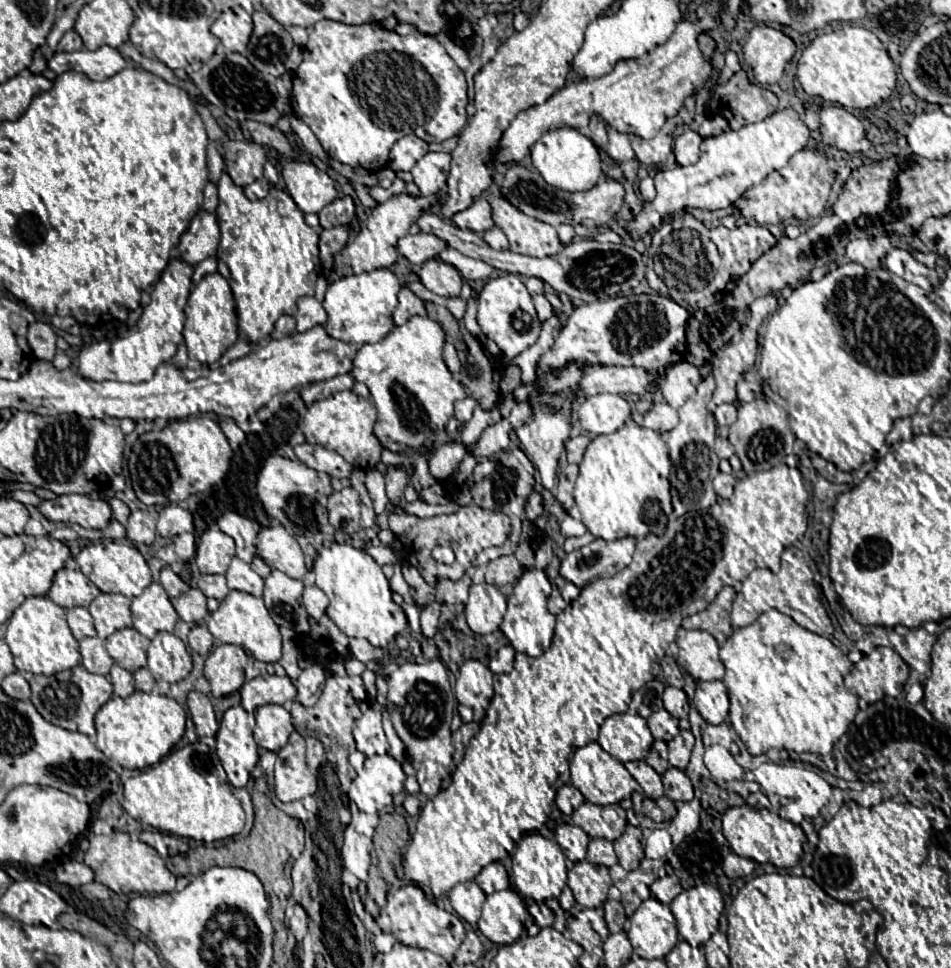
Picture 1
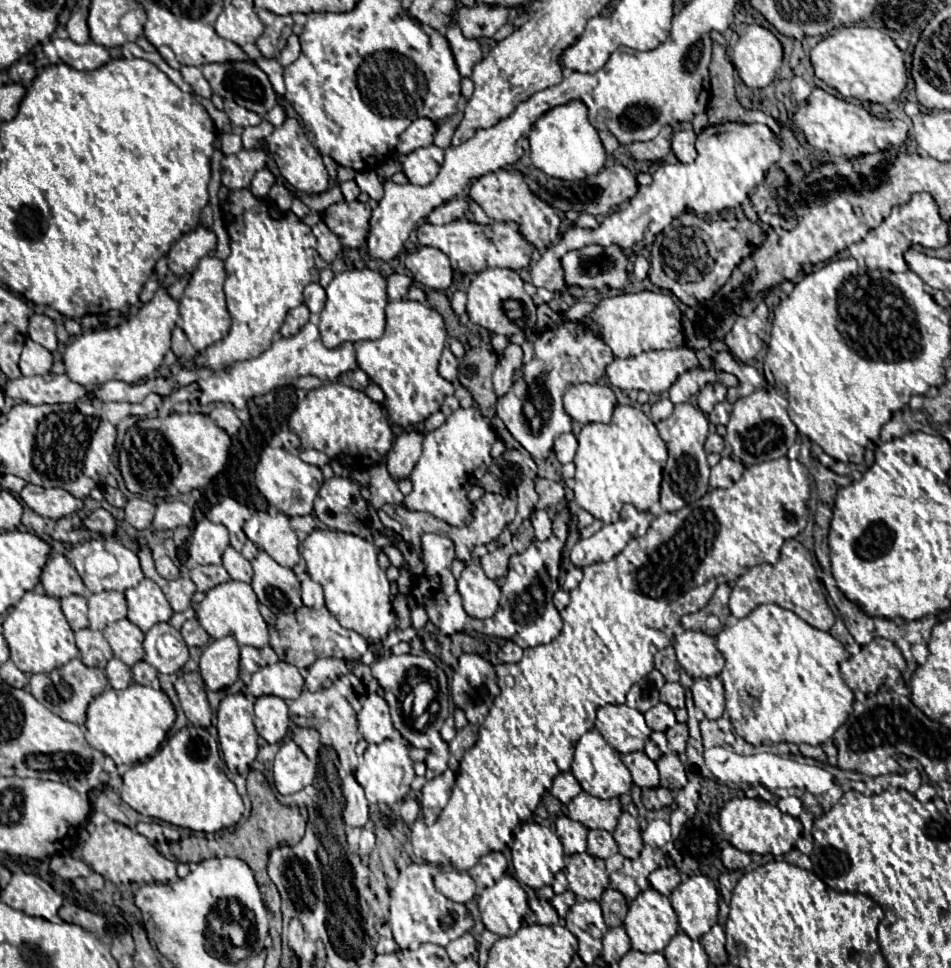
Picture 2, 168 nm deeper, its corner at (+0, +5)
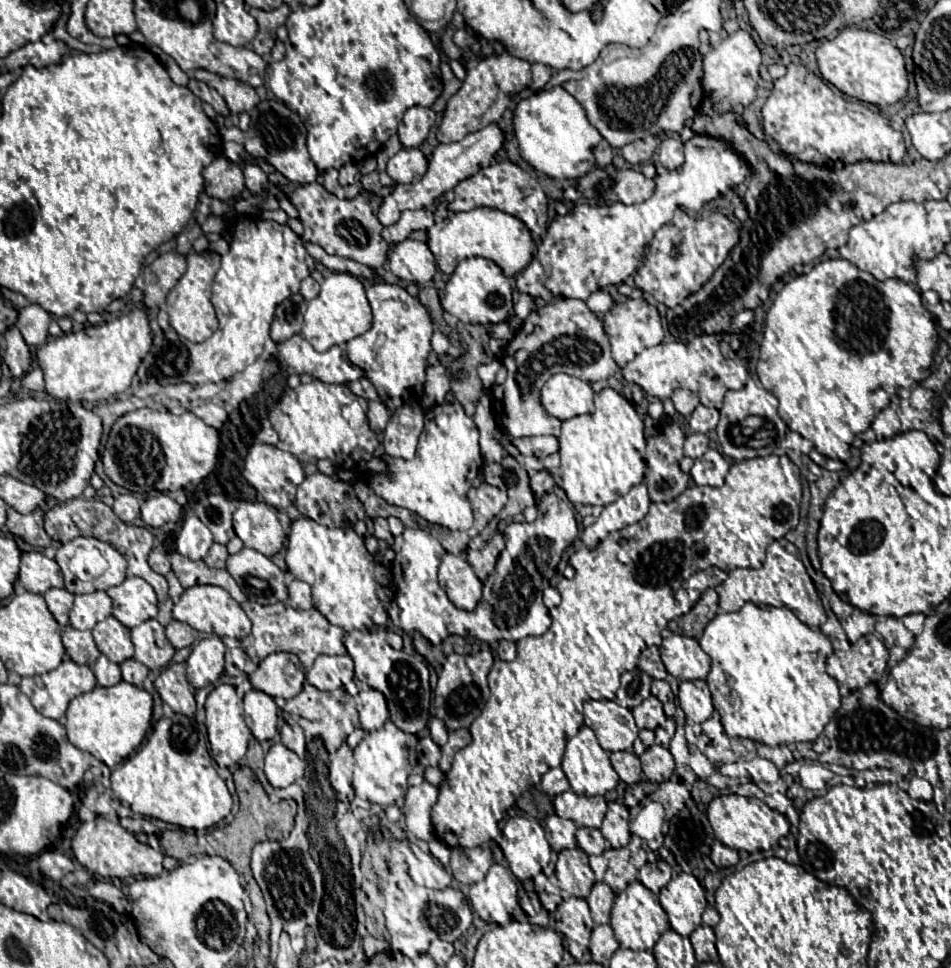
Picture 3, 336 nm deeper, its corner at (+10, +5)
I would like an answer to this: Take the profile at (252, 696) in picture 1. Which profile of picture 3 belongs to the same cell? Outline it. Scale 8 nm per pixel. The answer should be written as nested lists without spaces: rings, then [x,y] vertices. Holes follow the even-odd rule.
[[[276,652],[276,654],[268,656],[266,660],[262,660],[258,664],[256,672],[250,674],[252,686],[256,690],[266,692],[272,698],[276,698],[276,696],[292,698],[292,696],[296,696],[302,690],[304,680],[306,680],[304,670],[300,668],[300,660],[296,656],[292,656],[292,654],[286,654],[286,652]],[[266,660],[270,660],[270,662],[266,662]],[[288,660],[296,664],[296,674],[294,676],[284,672],[284,664]]]

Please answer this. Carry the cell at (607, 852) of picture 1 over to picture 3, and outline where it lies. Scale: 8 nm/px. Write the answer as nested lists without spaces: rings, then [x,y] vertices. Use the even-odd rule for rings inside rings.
[[[578,828],[576,840],[578,840],[578,846],[590,856],[592,854],[602,854],[606,850],[606,846],[608,846],[598,828]]]

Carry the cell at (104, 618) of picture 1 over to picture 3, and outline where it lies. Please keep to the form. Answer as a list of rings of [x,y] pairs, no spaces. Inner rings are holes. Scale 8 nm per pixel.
[[[106,592],[80,594],[80,596],[74,596],[74,606],[70,608],[70,626],[76,630],[92,630],[98,620],[104,620],[110,614],[112,614],[112,600]]]

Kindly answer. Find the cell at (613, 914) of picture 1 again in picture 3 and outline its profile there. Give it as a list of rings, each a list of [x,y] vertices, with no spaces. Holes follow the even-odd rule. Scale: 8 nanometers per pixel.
[[[604,882],[594,884],[594,888],[592,888],[590,896],[586,898],[586,902],[590,906],[592,920],[596,924],[608,924],[610,922],[610,910],[612,910],[614,898],[616,898],[616,894],[610,890],[608,884],[604,884]]]

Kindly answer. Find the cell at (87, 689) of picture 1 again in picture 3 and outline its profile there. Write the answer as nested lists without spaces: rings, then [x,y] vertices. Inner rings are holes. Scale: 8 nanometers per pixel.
[[[70,658],[42,676],[22,678],[20,690],[30,698],[34,708],[48,718],[60,720],[72,698],[90,692],[96,686],[94,672],[88,666],[80,666]]]

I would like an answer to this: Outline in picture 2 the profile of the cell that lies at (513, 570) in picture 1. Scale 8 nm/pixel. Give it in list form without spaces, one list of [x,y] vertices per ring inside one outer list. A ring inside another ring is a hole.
[[[498,548],[480,558],[486,576],[492,580],[498,580],[508,574],[508,560],[510,560],[510,552],[506,548]]]

